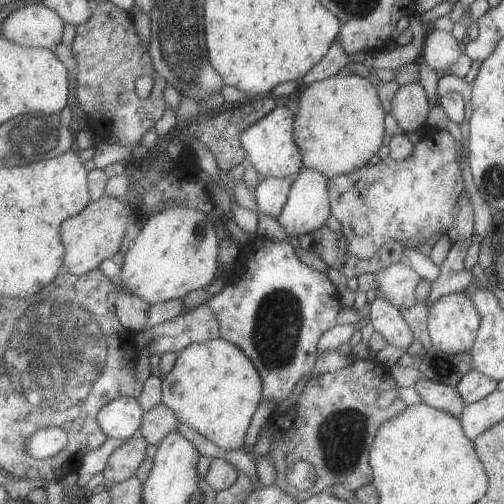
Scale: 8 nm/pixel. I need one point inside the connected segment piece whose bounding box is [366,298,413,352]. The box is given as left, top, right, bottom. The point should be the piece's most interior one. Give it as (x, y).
(385, 318)

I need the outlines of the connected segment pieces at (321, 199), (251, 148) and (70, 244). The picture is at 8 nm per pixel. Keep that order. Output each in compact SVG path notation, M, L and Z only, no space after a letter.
M310 168L292 182L288 201L277 218L289 239L294 241L302 234L315 232L328 220L331 215L328 184L326 176Z
M286 106L275 107L272 112L261 120L254 122L240 134L242 146L250 157L253 167L264 177L285 178L298 172L302 162L302 152L294 140L295 114Z
M104 196L88 204L82 214L66 220L63 225L63 240L67 249L65 269L74 275L85 276L95 270L102 260L117 258L127 237L128 222L133 218L132 212L132 206L127 203L122 204L120 199Z

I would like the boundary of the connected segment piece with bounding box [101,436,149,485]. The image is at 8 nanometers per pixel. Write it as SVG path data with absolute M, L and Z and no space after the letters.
M134 436L116 448L101 473L105 477L105 483L107 485L120 483L135 476L147 458L148 448L149 445L142 436Z

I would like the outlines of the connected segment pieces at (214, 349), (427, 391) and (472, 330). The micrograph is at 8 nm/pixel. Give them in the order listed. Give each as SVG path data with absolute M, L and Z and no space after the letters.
M216 338L190 344L178 353L174 369L161 377L162 401L185 422L225 451L244 447L244 437L262 399L262 378L252 360L238 348Z
M420 378L414 388L422 398L422 403L461 417L466 402L455 386Z
M469 292L441 296L428 307L428 329L433 347L455 355L471 350L481 323Z

